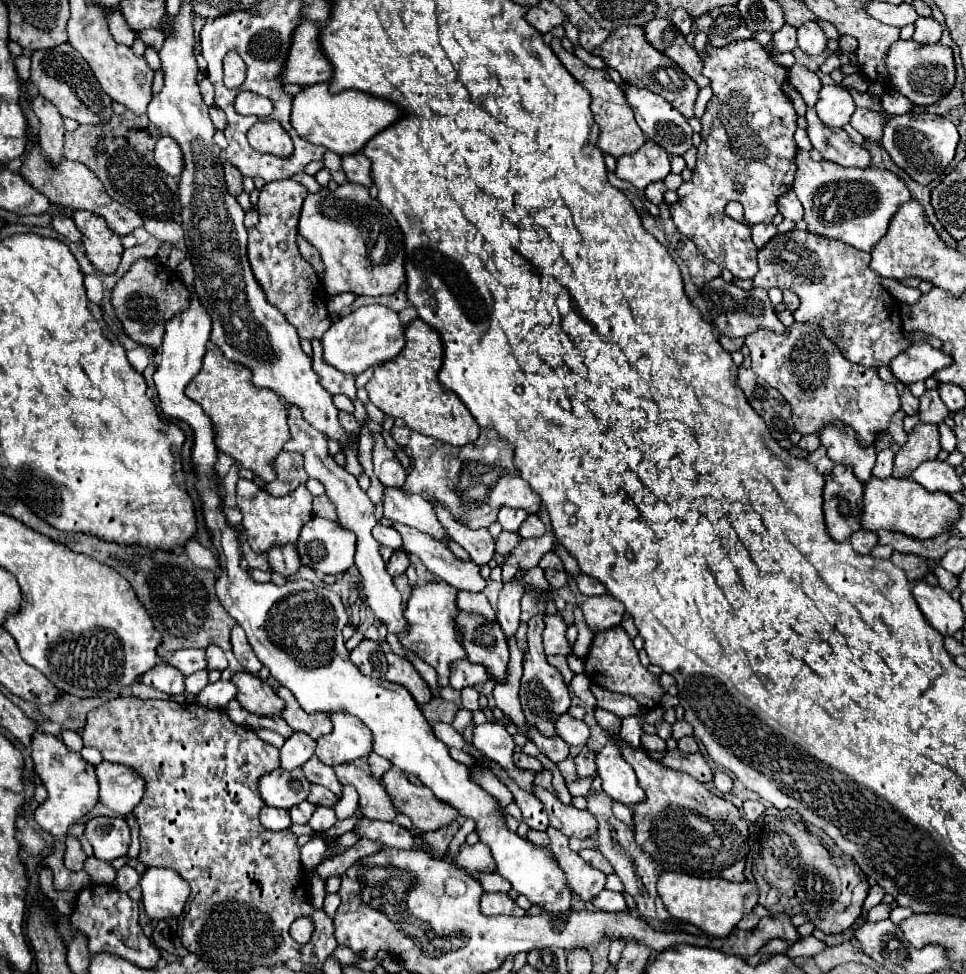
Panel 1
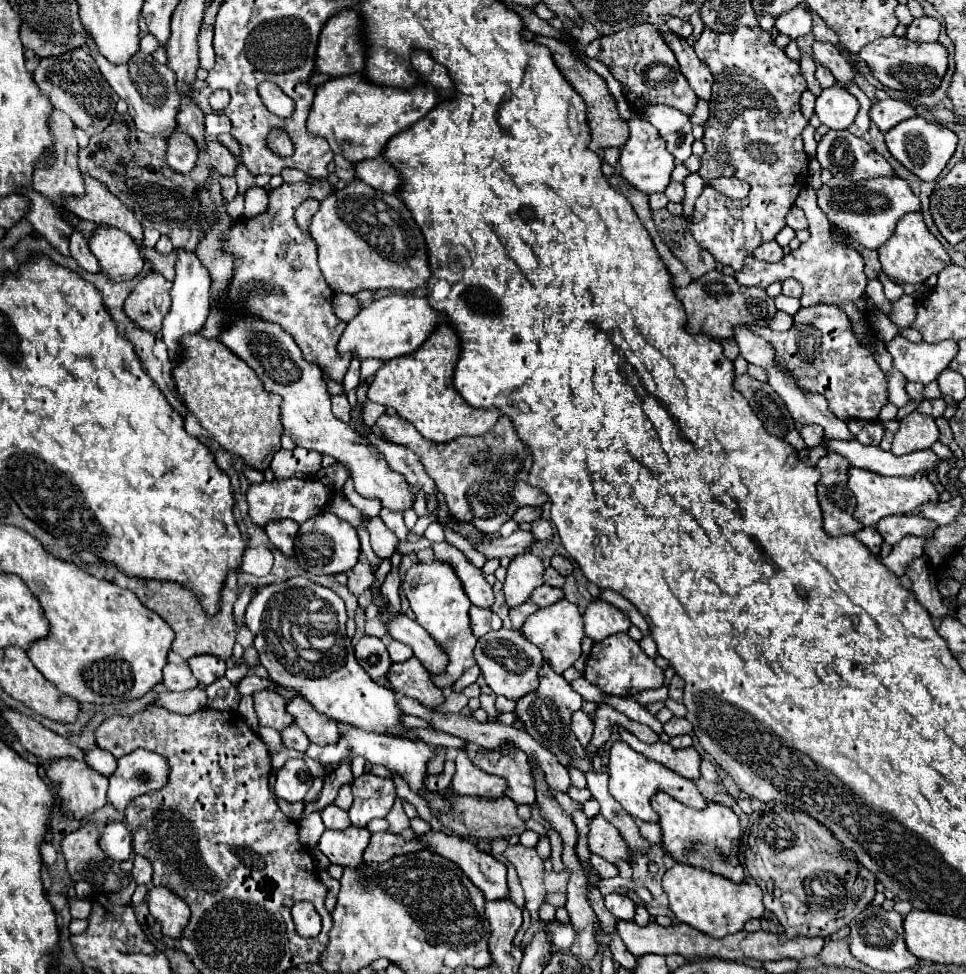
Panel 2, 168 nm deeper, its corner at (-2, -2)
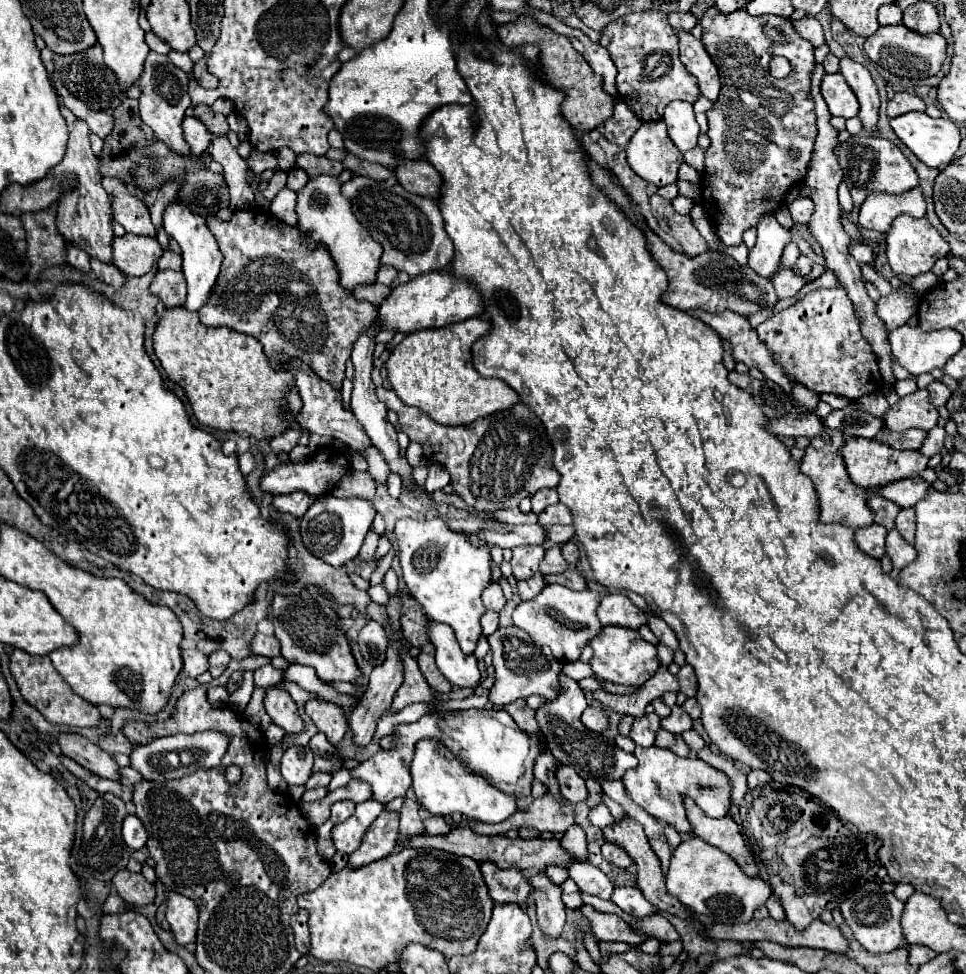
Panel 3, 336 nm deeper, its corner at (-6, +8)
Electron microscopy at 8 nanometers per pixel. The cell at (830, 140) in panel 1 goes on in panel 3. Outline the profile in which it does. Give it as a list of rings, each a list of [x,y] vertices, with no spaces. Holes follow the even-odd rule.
[[[851,135],[847,141],[839,141],[835,147],[835,155],[843,169],[843,181],[847,183],[853,197],[853,215],[857,217],[861,203],[871,191],[885,193],[903,193],[919,185],[917,173],[907,161],[907,157],[887,139],[871,137],[871,135]]]

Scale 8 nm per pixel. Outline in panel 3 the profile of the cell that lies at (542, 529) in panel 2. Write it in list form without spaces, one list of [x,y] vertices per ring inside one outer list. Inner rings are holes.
[[[563,503],[549,505],[545,511],[539,513],[539,523],[541,525],[571,525],[571,513]]]

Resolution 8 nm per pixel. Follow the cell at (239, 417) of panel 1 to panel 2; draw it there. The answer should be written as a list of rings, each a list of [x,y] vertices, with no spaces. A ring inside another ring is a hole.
[[[199,333],[181,341],[181,357],[171,369],[177,393],[201,427],[229,453],[243,457],[247,465],[265,471],[271,457],[281,449],[281,397],[263,389],[257,373],[219,339],[205,339]]]

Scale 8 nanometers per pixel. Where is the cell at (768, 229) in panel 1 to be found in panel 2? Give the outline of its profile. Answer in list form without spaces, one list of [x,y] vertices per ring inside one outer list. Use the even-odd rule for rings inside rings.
[[[771,241],[771,243],[763,243],[759,245],[753,255],[761,261],[767,261],[767,263],[775,263],[775,261],[781,261],[783,259],[783,247],[777,243],[777,241]]]

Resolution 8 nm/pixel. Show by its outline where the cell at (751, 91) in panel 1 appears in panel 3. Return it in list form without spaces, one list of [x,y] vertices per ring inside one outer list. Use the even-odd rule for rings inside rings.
[[[709,7],[699,23],[703,27],[701,41],[707,53],[711,55],[713,63],[717,65],[721,77],[721,95],[715,101],[715,105],[707,111],[707,119],[709,119],[707,135],[711,139],[711,145],[705,151],[701,195],[703,195],[705,211],[711,215],[721,243],[725,247],[733,247],[743,243],[743,233],[751,227],[757,227],[763,215],[775,213],[783,205],[783,197],[787,195],[787,191],[803,183],[805,179],[817,135],[815,111],[813,111],[815,103],[811,103],[811,71],[815,67],[815,59],[813,59],[811,43],[801,39],[793,23],[785,17],[777,17],[777,15],[751,17],[745,9],[723,15],[715,7]],[[765,25],[779,29],[785,35],[785,41],[783,43],[771,41],[771,37],[765,35],[763,31]],[[777,55],[787,57],[793,65],[791,75],[785,79],[775,79],[769,75],[769,61]],[[791,149],[797,149],[797,157],[791,155]]]

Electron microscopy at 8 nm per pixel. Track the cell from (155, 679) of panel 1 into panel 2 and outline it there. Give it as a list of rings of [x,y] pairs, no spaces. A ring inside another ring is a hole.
[[[167,663],[163,669],[163,685],[169,691],[187,691],[187,689],[195,689],[199,681],[195,679],[187,663],[181,663],[181,665]]]

